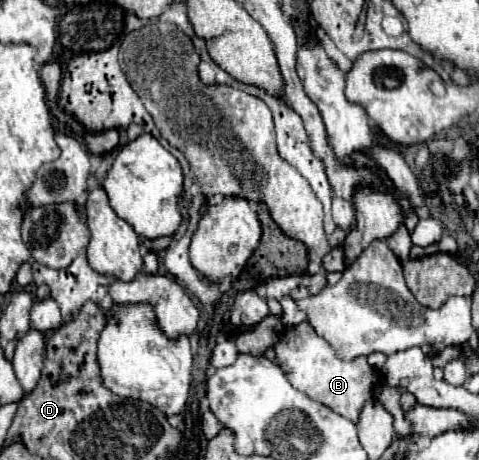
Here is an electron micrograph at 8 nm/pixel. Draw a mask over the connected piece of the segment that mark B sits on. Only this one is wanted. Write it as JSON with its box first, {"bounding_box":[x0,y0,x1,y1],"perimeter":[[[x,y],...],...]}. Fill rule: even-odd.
{"bounding_box":[273,321,381,423],"perimeter":[[[307,321],[289,327],[273,349],[277,353],[277,365],[297,391],[303,391],[313,401],[331,407],[335,413],[351,419],[353,423],[357,423],[363,405],[373,399],[373,387],[381,381],[379,371],[367,363],[367,357],[341,361],[333,347],[319,337]]]}

